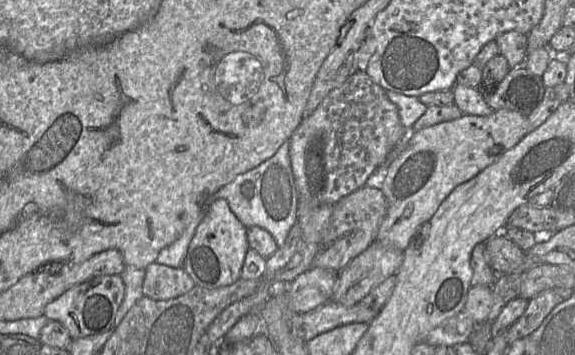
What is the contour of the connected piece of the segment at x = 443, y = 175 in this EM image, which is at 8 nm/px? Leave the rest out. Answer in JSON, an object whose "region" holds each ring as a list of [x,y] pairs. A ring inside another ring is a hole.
{"region":[[[507,109],[495,110],[487,116],[463,114],[452,121],[444,121],[418,131],[408,132],[404,148],[395,160],[378,169],[378,175],[382,176],[379,182],[380,188],[387,199],[388,208],[375,241],[404,252],[415,234],[433,217],[455,187],[495,163],[529,133],[527,115]]]}

